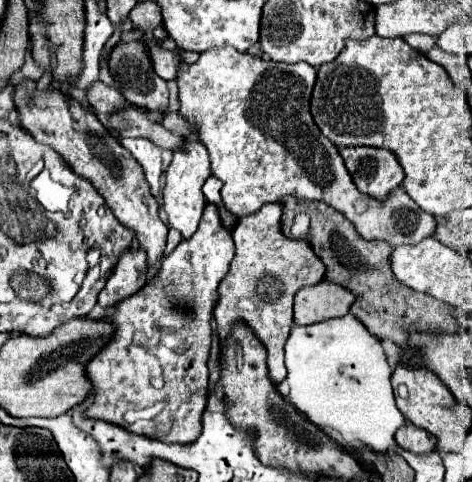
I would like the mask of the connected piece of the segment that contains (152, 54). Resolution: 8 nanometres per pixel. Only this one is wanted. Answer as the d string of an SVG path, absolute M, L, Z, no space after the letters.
M159 44L147 46L147 52L155 74L161 76L163 80L175 80L175 72L179 68L179 56L169 50L163 50Z

